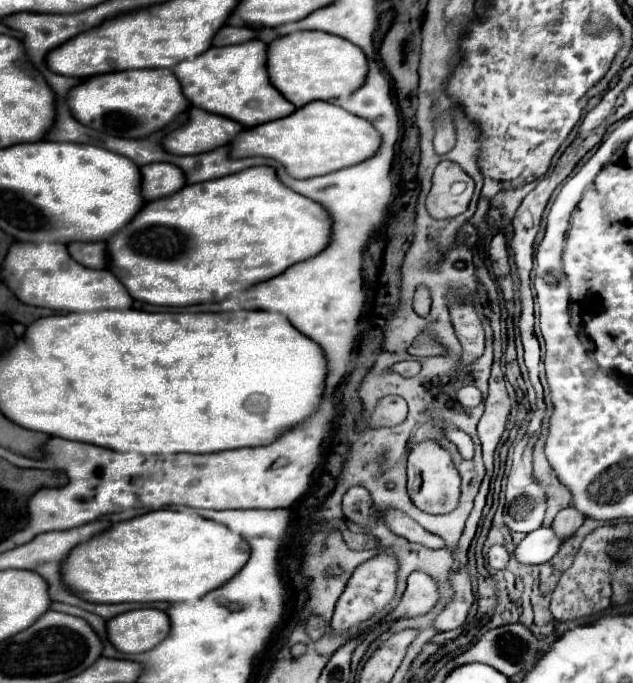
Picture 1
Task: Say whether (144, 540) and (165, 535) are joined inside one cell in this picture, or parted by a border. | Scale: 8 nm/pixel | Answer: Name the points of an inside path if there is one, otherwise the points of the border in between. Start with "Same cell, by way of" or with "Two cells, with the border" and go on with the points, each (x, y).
Same cell, by way of (156, 542)

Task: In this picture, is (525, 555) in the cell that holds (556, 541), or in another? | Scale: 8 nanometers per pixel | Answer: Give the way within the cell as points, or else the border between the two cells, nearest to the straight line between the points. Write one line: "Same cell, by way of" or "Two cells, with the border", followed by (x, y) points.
Same cell, by way of (540, 548)

